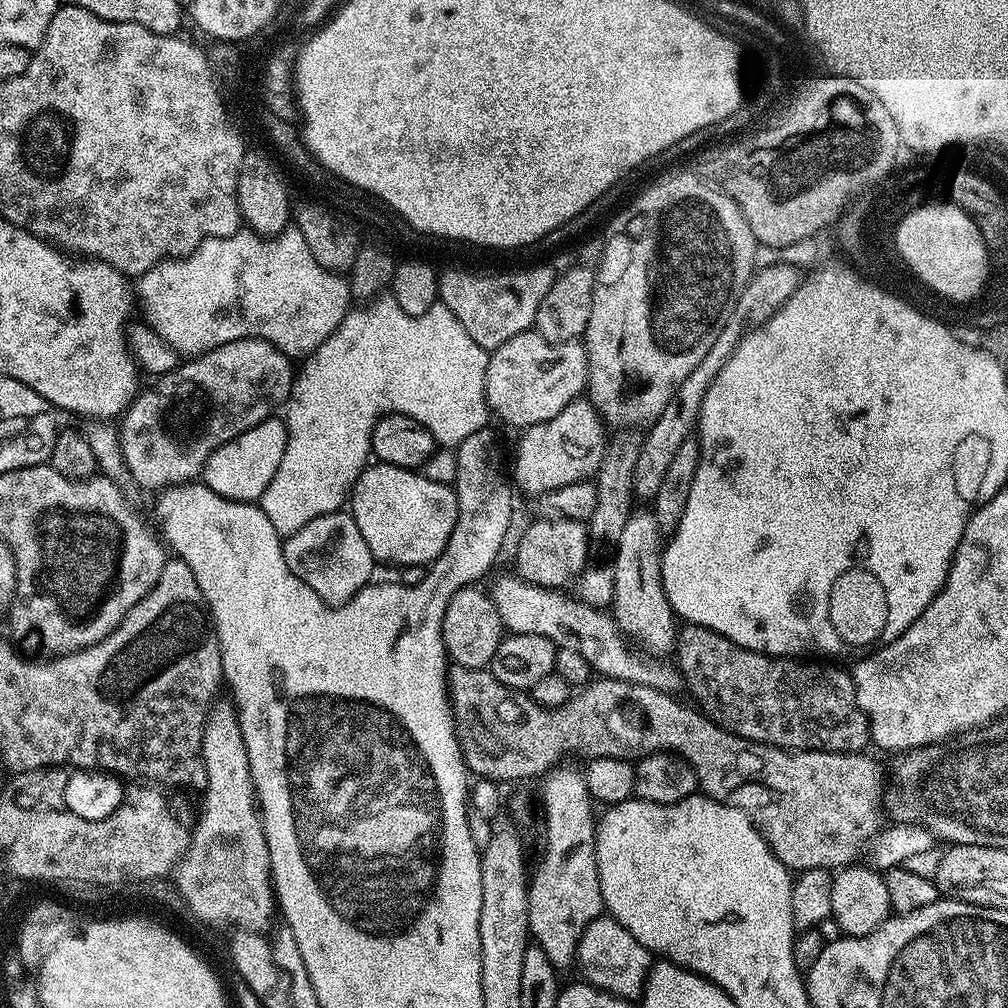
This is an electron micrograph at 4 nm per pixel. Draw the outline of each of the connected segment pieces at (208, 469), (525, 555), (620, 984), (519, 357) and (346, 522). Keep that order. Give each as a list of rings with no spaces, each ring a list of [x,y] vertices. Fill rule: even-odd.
[[[276,419],[258,422],[258,426],[214,449],[204,464],[202,483],[214,494],[227,500],[259,501],[266,486],[270,486],[270,478],[274,478],[274,470],[278,470],[278,462],[282,462],[288,441],[285,421]]]
[[[540,518],[524,532],[520,545],[516,548],[515,571],[532,584],[553,590],[563,589],[577,579],[584,571],[588,560],[588,529],[578,520],[561,520],[559,518]]]
[[[602,914],[597,920],[592,920],[590,926],[584,928],[576,947],[574,961],[575,967],[580,967],[580,972],[584,975],[581,977],[587,983],[593,984],[596,988],[601,988],[602,991],[610,993],[611,996],[621,996],[624,1000],[630,1001],[643,997],[644,984],[648,980],[648,969],[652,967],[653,963],[653,957],[648,949],[642,946],[642,942],[638,942],[638,938],[634,938],[634,934],[630,934],[630,930],[626,930],[626,926],[622,926],[607,914]]]
[[[535,330],[514,334],[502,346],[491,349],[486,370],[484,393],[493,417],[513,424],[516,430],[523,430],[538,422],[554,418],[571,400],[581,399],[588,386],[588,352],[579,339],[567,340],[561,344],[552,344],[542,338]]]
[[[347,511],[327,512],[306,522],[306,526],[302,526],[302,530],[298,530],[293,536],[289,536],[283,541],[283,546],[288,569],[299,580],[306,582],[306,586],[310,586],[310,590],[314,590],[314,594],[318,594],[318,598],[329,606],[342,606],[346,602],[350,602],[362,589],[368,587],[373,579],[374,559],[370,547],[367,546],[354,518]]]

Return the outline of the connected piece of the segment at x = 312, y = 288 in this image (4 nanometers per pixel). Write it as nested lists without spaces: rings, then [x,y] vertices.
[[[292,226],[271,238],[241,230],[233,236],[201,239],[199,246],[188,255],[161,260],[143,272],[135,281],[134,292],[139,307],[140,304],[144,307],[147,327],[185,357],[199,356],[226,342],[254,339],[267,340],[289,358],[304,358],[340,325],[342,310],[349,307],[349,285],[335,278],[315,261],[302,234]]]

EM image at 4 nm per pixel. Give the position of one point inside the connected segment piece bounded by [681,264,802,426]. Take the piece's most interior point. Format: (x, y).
(768, 288)

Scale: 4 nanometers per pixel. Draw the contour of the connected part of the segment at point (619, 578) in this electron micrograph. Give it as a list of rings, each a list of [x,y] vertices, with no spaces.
[[[651,510],[633,511],[626,526],[622,526],[614,541],[616,557],[610,561],[612,570],[612,602],[610,615],[629,641],[635,642],[645,653],[668,654],[678,643],[678,620],[664,593],[664,574],[662,571],[662,533]]]

